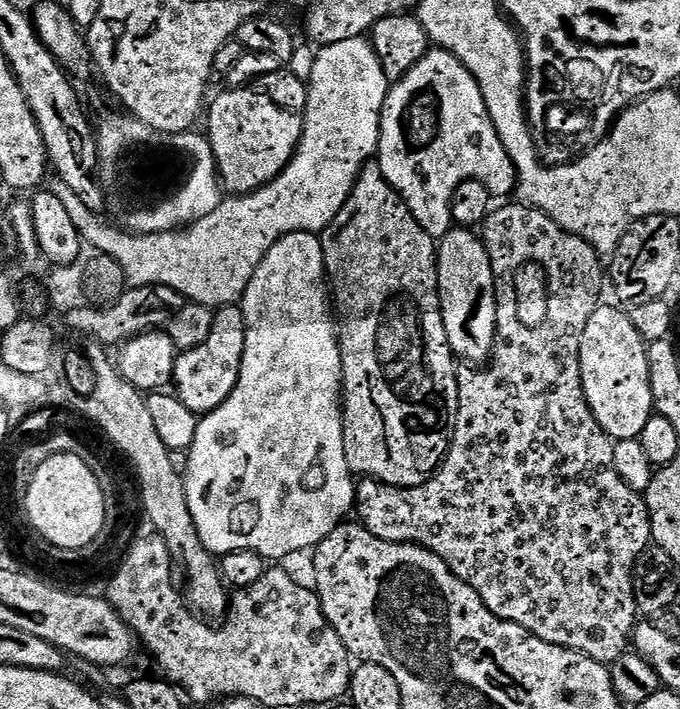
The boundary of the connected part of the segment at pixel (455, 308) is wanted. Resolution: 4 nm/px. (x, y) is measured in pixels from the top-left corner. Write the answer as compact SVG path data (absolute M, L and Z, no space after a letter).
M456 226L448 231L452 230L438 244L444 335L457 357L487 361L497 347L496 327L500 324L500 316L502 317L502 308L498 303L498 273L491 264L488 247L477 233L476 236L472 233L475 231L464 226Z

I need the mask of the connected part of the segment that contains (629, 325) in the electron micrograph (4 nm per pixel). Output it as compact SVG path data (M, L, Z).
M605 306L597 311L591 321L590 346L592 342L596 365L593 366L592 372L590 368L590 400L600 423L604 426L604 431L617 441L632 440L635 436L637 439L654 415L651 366L648 361L649 345L640 336L644 337L636 320L632 321L624 312L611 312Z

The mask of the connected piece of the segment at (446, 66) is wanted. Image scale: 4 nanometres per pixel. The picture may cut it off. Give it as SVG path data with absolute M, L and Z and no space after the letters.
M443 50L429 51L389 87L384 112L380 115L378 163L384 177L425 226L431 225L431 220L441 220L448 225L453 223L452 199L458 186L468 180L483 180L492 190L515 189L518 184L518 172L503 148L498 130L486 110L478 82L456 55Z

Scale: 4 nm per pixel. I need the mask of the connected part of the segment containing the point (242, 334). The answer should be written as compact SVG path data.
M221 307L216 312L216 321L210 332L210 338L206 338L202 346L177 355L172 375L174 392L190 411L207 414L222 406L222 402L226 402L226 398L232 393L240 377L247 329L243 307Z

